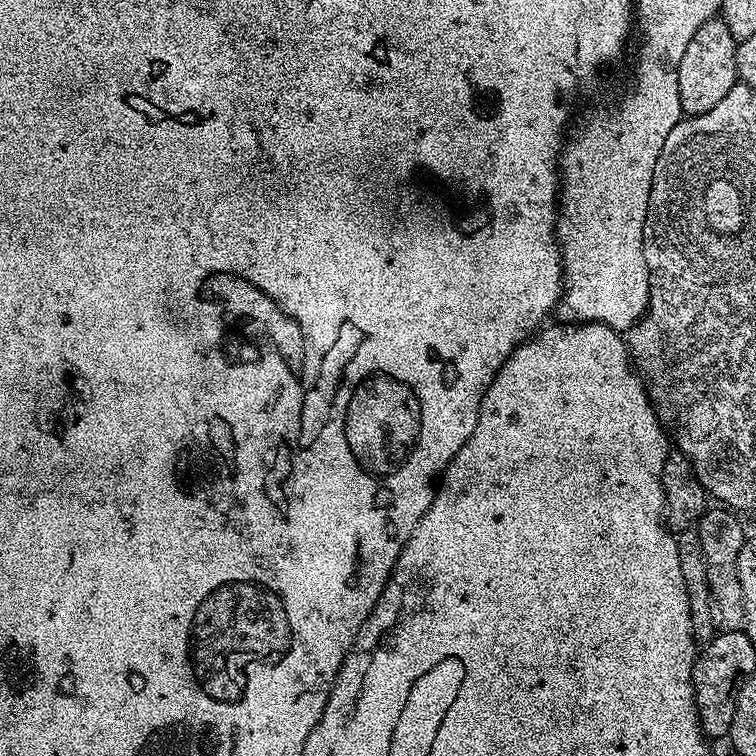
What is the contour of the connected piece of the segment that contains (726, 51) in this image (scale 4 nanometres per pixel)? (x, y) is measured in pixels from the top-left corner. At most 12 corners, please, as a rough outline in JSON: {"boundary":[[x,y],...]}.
{"boundary":[[723,18],[698,26],[678,66],[685,117],[714,110],[738,83]]}

